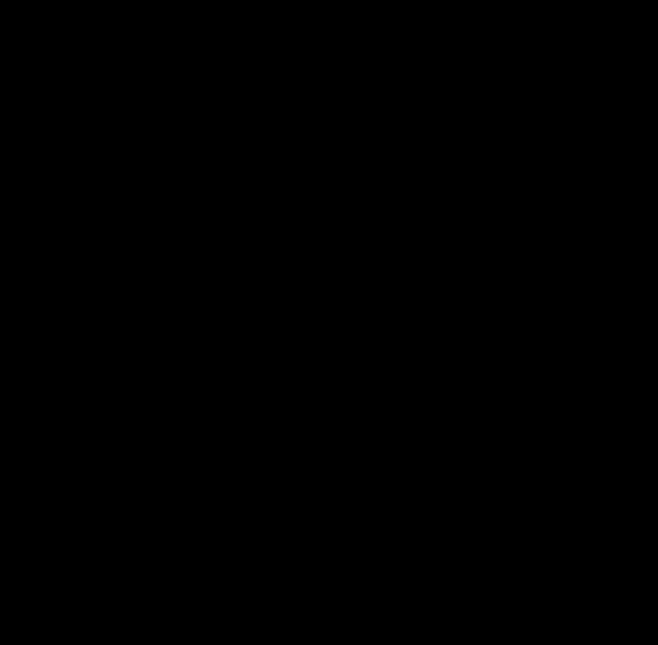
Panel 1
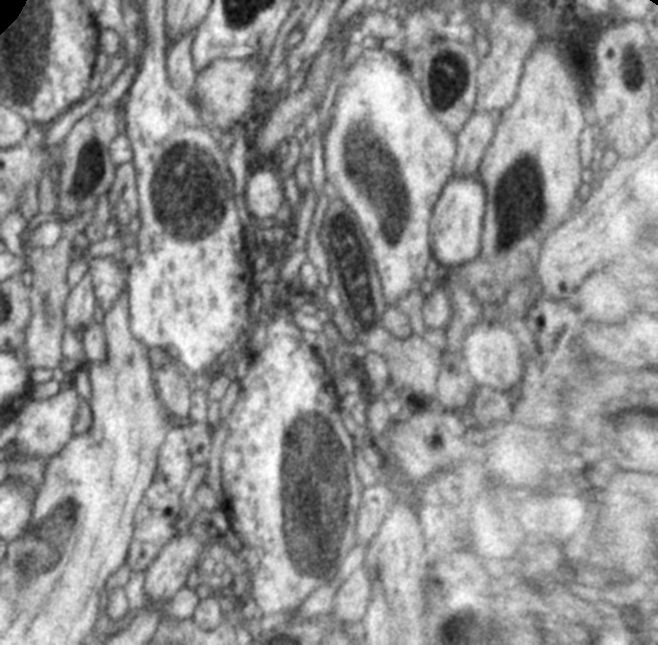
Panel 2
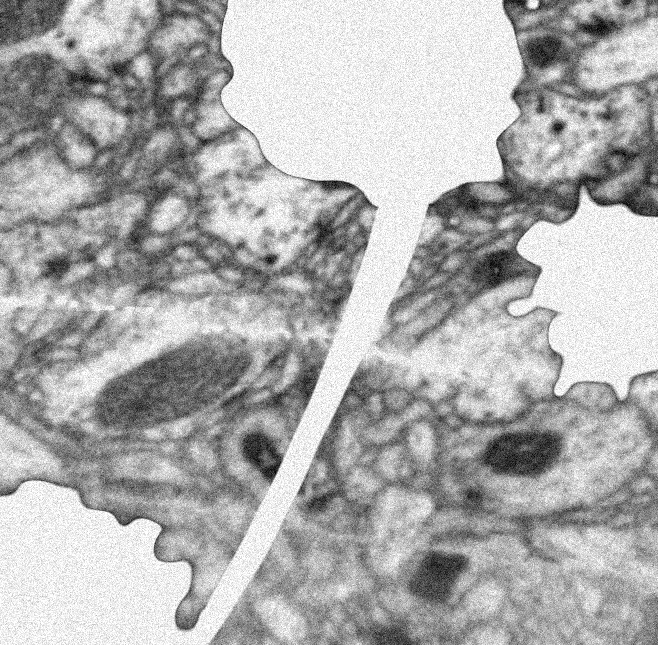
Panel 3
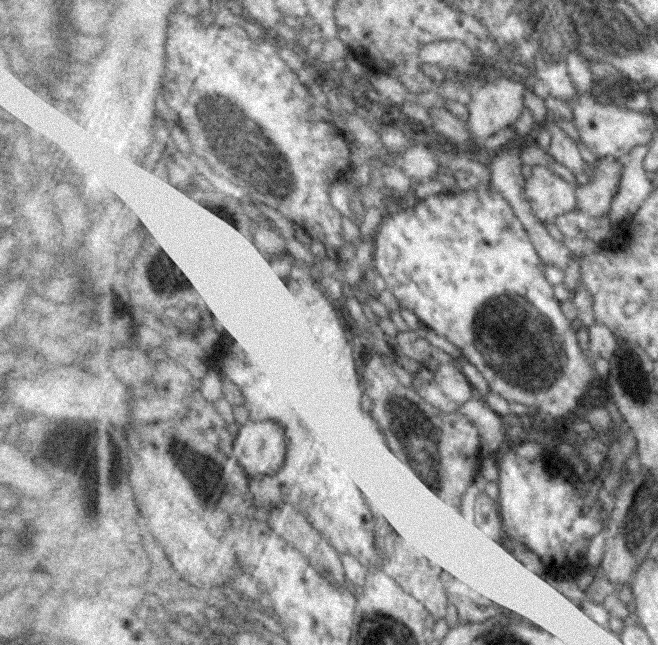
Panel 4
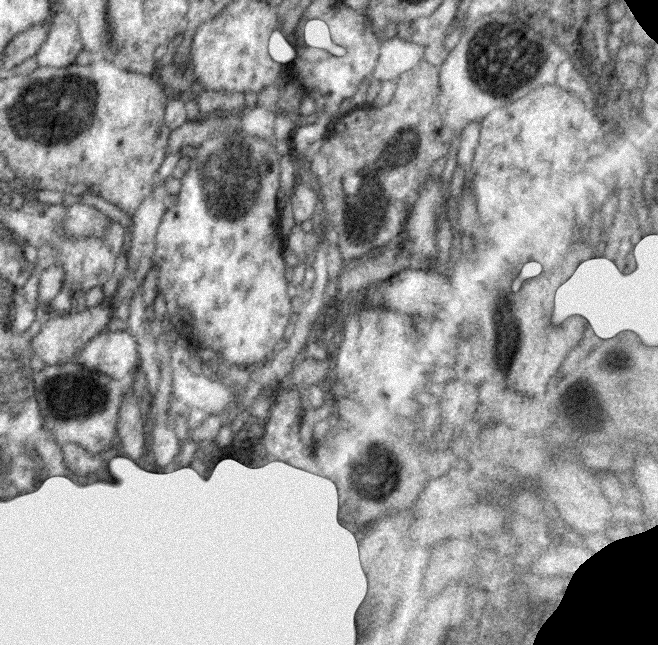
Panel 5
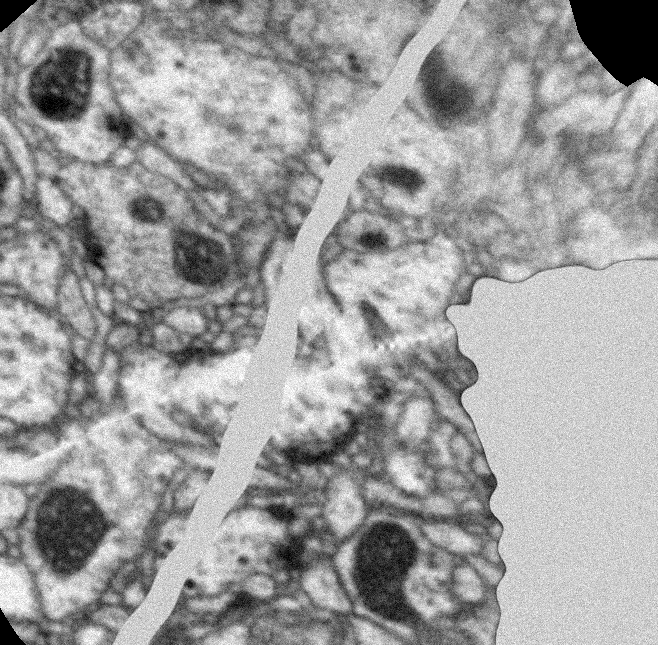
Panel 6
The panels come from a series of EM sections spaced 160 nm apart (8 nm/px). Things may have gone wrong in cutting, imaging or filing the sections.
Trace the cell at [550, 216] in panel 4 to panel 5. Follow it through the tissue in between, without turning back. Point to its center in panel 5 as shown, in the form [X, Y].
[88, 261]

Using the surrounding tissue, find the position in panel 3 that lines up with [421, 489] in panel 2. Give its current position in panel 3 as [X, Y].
[228, 470]

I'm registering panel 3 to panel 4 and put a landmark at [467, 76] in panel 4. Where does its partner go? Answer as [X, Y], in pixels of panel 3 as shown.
[79, 165]

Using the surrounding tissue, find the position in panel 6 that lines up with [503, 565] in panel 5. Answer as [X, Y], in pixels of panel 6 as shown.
[613, 203]

